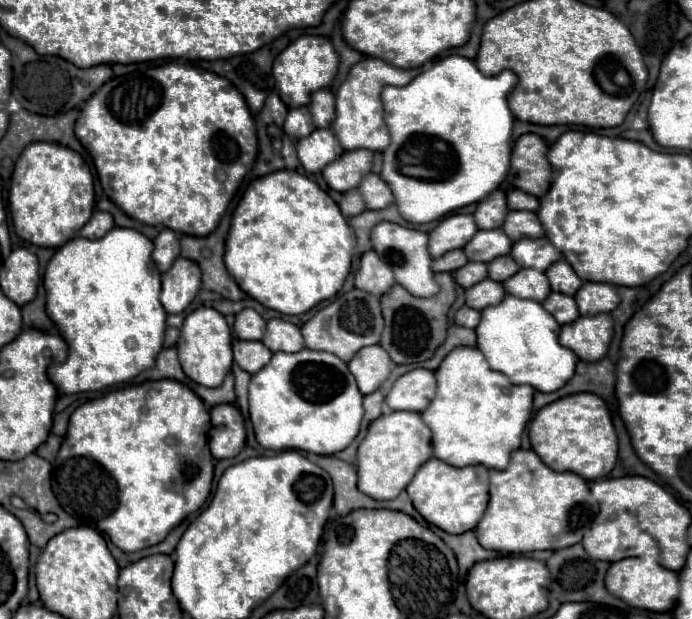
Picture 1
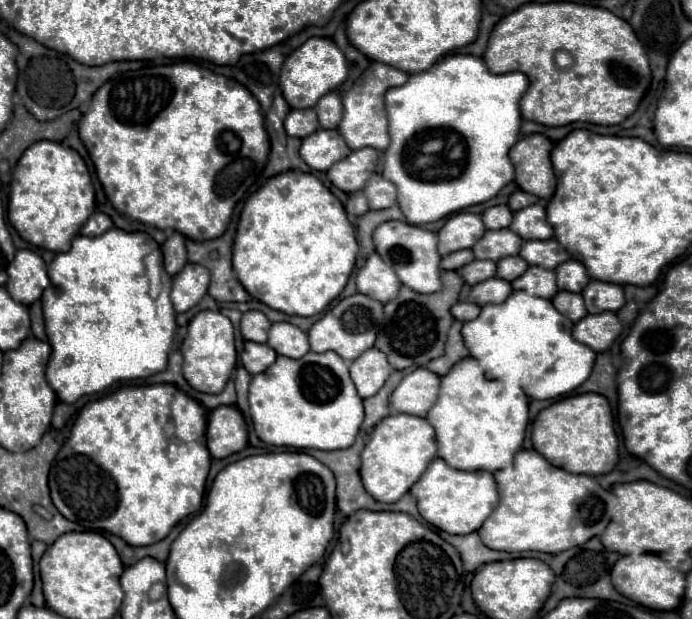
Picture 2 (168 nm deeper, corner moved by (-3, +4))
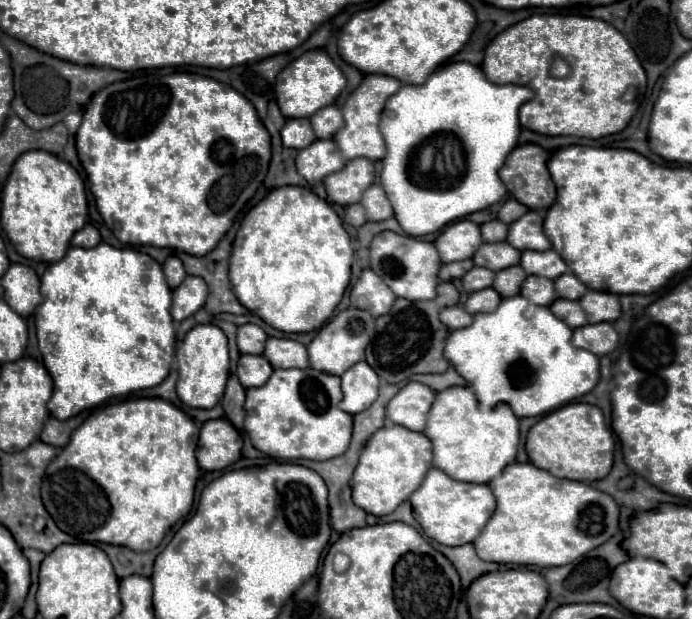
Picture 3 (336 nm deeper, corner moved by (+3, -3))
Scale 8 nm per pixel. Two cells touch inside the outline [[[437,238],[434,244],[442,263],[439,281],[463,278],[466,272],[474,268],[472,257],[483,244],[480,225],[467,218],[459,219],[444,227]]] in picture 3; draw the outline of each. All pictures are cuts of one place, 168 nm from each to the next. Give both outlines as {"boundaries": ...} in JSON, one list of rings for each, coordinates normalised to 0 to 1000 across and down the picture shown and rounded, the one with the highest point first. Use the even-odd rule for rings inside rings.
{"boundaries":[[[[675,352],[650,360],[632,384],[627,394],[639,426],[682,418],[698,394],[694,363]]],[[[682,418],[640,425],[634,438],[634,454],[650,456],[659,449],[666,451],[685,430],[686,426]]]]}

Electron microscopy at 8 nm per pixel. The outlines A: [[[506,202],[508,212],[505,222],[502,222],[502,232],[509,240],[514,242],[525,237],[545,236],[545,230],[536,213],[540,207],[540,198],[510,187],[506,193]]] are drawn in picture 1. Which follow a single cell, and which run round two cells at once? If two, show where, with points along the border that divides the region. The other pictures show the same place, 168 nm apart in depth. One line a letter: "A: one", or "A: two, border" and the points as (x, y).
A: two, border (508, 210), (526, 209), (535, 212)

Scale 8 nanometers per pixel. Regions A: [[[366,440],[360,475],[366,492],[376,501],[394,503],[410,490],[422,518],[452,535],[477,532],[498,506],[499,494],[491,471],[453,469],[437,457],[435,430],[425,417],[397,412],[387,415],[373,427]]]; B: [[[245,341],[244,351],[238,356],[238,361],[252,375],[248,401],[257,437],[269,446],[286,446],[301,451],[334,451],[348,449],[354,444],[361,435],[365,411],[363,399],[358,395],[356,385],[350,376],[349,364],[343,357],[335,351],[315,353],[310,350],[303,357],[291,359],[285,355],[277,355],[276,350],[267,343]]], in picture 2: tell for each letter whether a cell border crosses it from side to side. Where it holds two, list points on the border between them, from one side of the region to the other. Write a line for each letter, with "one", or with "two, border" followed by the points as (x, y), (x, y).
A: two, border (436, 455), (423, 472), (409, 489)
B: two, border (277, 355), (264, 370), (252, 376)

